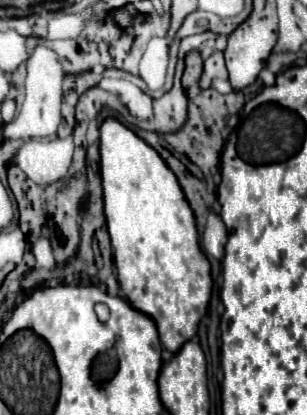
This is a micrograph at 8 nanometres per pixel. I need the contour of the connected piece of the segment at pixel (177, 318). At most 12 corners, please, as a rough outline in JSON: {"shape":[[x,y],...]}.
{"shape":[[100,127],[120,289],[178,353],[212,291],[162,157]]}

